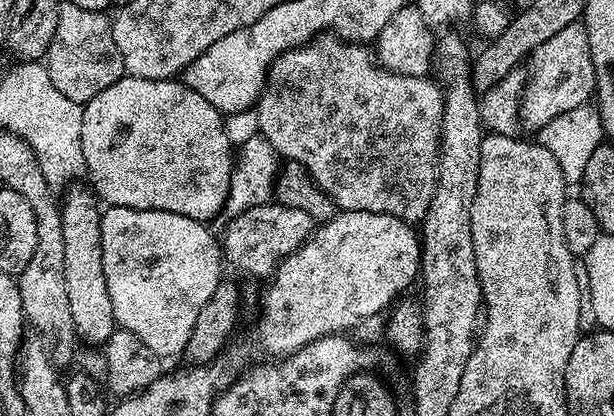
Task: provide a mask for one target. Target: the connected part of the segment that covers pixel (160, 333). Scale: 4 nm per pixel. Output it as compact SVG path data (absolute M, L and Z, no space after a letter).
M105 206L101 211L101 247L103 248L103 276L107 276L107 293L111 295L111 308L115 312L115 320L120 329L127 332L135 332L163 360L169 360L178 354L184 355L187 348L187 340L191 338L191 328L195 328L195 320L199 320L199 312L203 304L211 300L211 292L223 280L221 266L223 267L223 250L219 245L219 238L209 231L210 227L199 220L191 220L187 216L179 216L175 212L163 212L162 210L136 210L135 208L123 208L122 206Z

